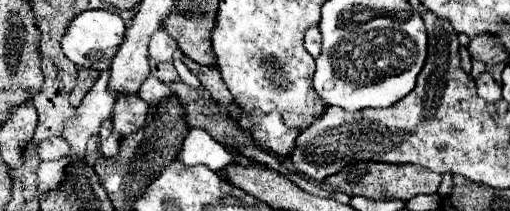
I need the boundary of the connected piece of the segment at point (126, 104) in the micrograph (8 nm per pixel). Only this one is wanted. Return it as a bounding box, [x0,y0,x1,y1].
[112,96,150,140]

